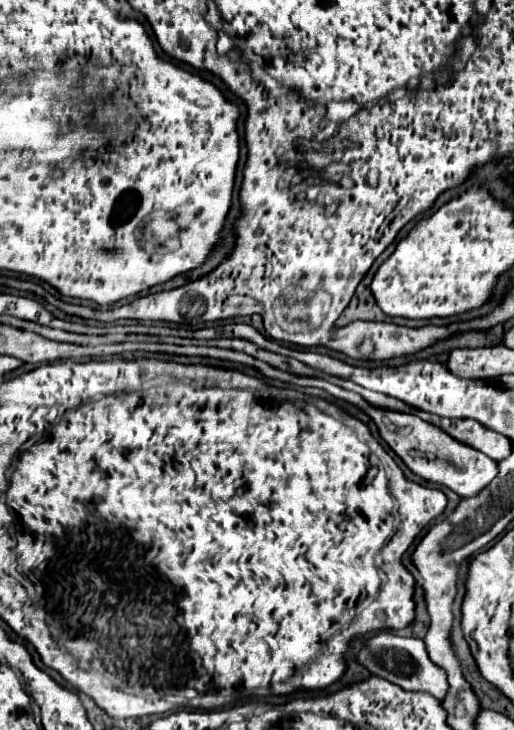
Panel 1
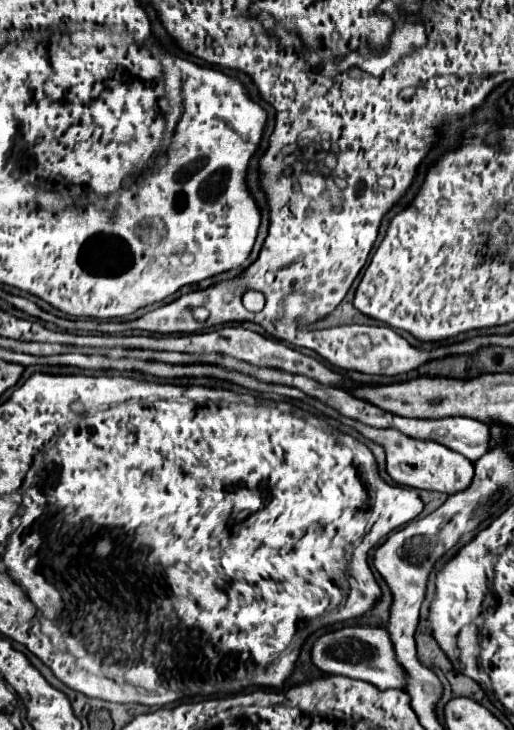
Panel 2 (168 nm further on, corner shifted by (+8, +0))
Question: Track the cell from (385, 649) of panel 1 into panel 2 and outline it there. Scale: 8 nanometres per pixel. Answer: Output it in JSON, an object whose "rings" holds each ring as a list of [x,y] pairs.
{"rings":[[[342,627],[334,633],[326,633],[314,643],[312,661],[318,669],[330,675],[368,681],[378,689],[404,689],[404,685],[408,683],[408,673],[396,661],[392,639],[382,627]]]}

